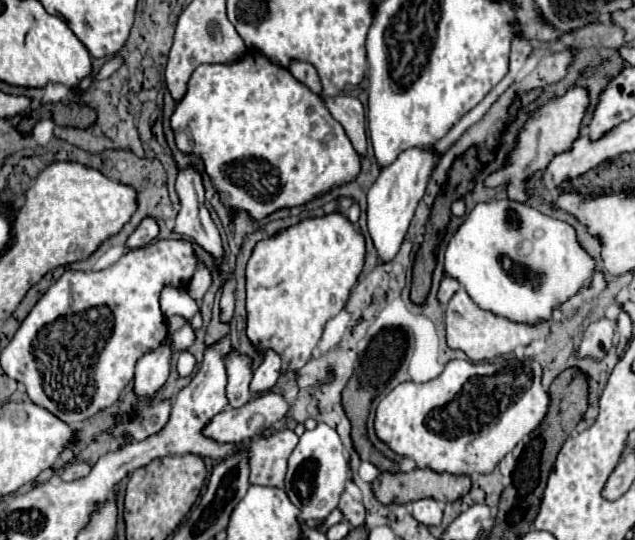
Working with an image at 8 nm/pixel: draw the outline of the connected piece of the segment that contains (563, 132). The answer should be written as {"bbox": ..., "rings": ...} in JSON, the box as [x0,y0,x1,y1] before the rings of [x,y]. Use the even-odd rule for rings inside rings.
{"bbox":[486,89,588,201],"rings":[[[568,89],[560,99],[554,99],[552,103],[544,105],[540,109],[540,115],[532,121],[526,123],[524,131],[520,133],[518,137],[518,145],[516,149],[512,151],[506,167],[490,177],[486,177],[486,185],[488,187],[496,187],[504,181],[510,183],[508,187],[508,195],[510,199],[516,199],[516,201],[524,201],[528,195],[524,191],[524,179],[530,177],[534,171],[540,171],[546,167],[546,163],[550,163],[550,159],[556,155],[556,153],[562,153],[562,151],[568,151],[570,149],[570,143],[578,137],[578,127],[580,127],[580,119],[584,115],[584,109],[588,105],[588,97],[586,97],[586,91],[584,89]]]}

